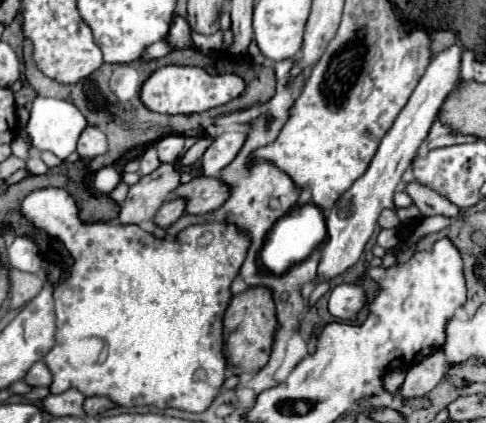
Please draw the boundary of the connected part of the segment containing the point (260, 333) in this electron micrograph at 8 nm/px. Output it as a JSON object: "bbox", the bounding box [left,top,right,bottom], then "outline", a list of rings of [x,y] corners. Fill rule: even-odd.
{"bbox":[224,287,278,375],"outline":[[[250,287],[244,293],[232,297],[228,311],[224,315],[224,345],[228,361],[234,367],[234,373],[254,375],[268,363],[276,329],[278,329],[276,305],[272,291],[268,287]]]}

